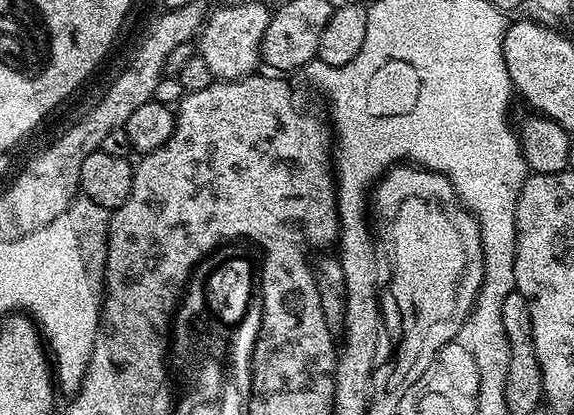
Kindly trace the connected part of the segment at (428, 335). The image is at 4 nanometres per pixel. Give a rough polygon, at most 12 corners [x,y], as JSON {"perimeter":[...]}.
{"perimeter":[[395,165],[372,191],[390,254],[400,399],[466,327],[478,223],[445,175]]}

